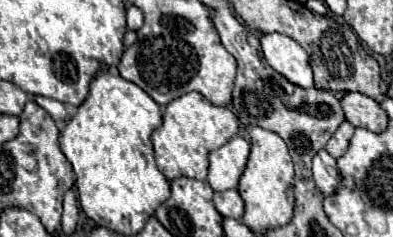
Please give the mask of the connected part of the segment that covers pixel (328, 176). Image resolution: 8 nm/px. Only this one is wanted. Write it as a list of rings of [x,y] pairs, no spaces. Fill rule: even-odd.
[[[325,150],[317,152],[313,158],[313,178],[323,196],[333,196],[335,190],[341,186],[341,172],[337,168],[337,160]]]

